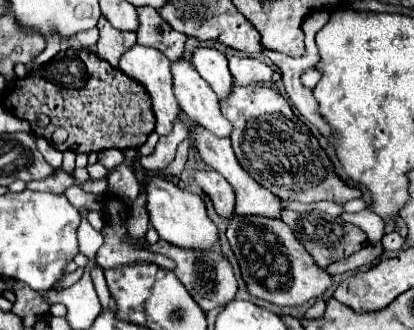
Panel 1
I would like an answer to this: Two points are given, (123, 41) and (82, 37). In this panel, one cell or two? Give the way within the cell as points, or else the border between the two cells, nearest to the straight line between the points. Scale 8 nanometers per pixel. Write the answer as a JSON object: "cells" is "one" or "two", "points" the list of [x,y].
{"cells":"two","points":[[94,49],[99,39],[99,29],[97,28]]}

